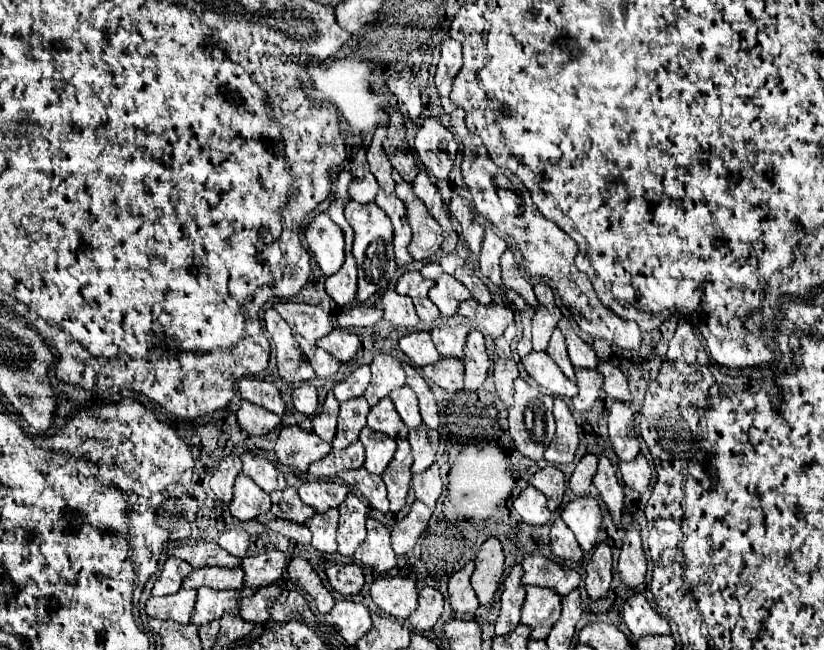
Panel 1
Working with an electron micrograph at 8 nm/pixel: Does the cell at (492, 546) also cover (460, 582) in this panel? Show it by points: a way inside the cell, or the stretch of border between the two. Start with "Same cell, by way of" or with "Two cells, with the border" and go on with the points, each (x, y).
Two cells, with the border (473, 561), (475, 570), (471, 577), (471, 583), (481, 605)

